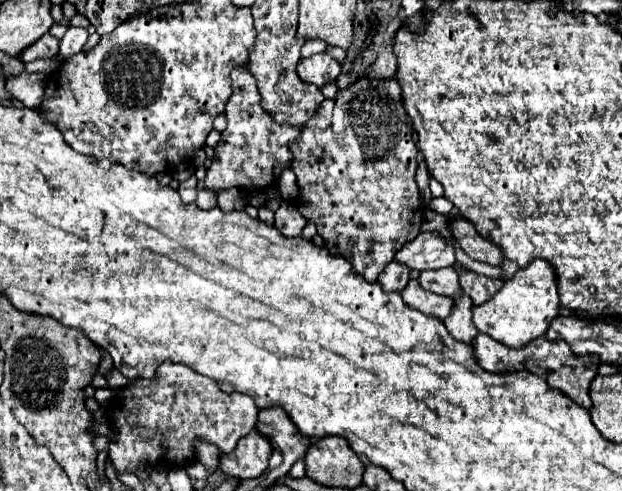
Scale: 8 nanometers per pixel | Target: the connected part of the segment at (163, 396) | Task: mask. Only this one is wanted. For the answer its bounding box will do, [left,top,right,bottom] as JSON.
[107,362,257,474]

